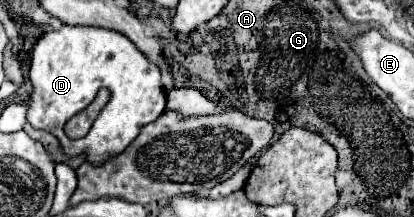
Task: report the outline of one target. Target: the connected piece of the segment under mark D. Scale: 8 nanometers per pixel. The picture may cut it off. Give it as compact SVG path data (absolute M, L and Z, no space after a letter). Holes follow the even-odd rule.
M62 25L62 29L58 29L58 31L48 31L34 45L28 79L32 83L32 93L30 93L30 99L26 101L26 105L28 105L26 119L32 123L34 129L52 133L60 141L60 147L68 157L84 155L86 163L92 163L92 165L100 165L100 163L116 157L118 153L122 153L136 139L140 129L148 123L154 123L164 113L164 107L166 107L166 93L160 87L160 69L154 63L148 63L144 53L140 53L136 49L136 45L132 45L130 39L126 39L124 35L110 31L110 29ZM102 87L106 87L110 91L110 99L98 113L88 135L82 139L68 139L64 133L64 123L70 117L74 117L78 111L88 107Z

